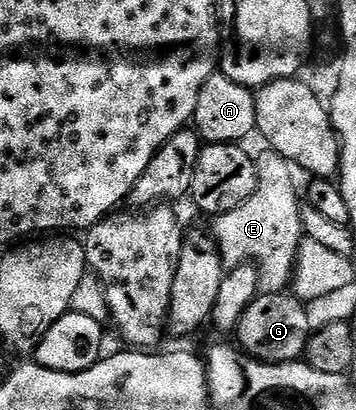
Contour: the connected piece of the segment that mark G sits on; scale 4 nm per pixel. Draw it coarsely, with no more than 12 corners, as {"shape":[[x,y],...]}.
{"shape":[[261,294],[235,340],[254,360],[288,364],[310,335],[302,301]]}

